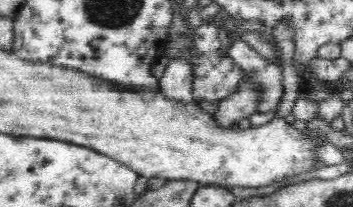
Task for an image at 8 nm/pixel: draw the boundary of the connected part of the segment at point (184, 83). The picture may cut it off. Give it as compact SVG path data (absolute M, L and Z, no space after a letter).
M171 60L158 79L159 90L170 99L192 102L192 69L181 60Z

